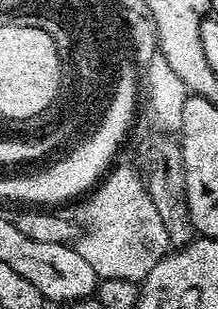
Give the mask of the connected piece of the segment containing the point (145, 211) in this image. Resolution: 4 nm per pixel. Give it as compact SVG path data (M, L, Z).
M137 171L111 172L97 184L90 197L86 207L86 232L78 242L76 239L79 255L102 279L145 279L167 254L168 232L155 214L156 205L152 203L143 176Z

